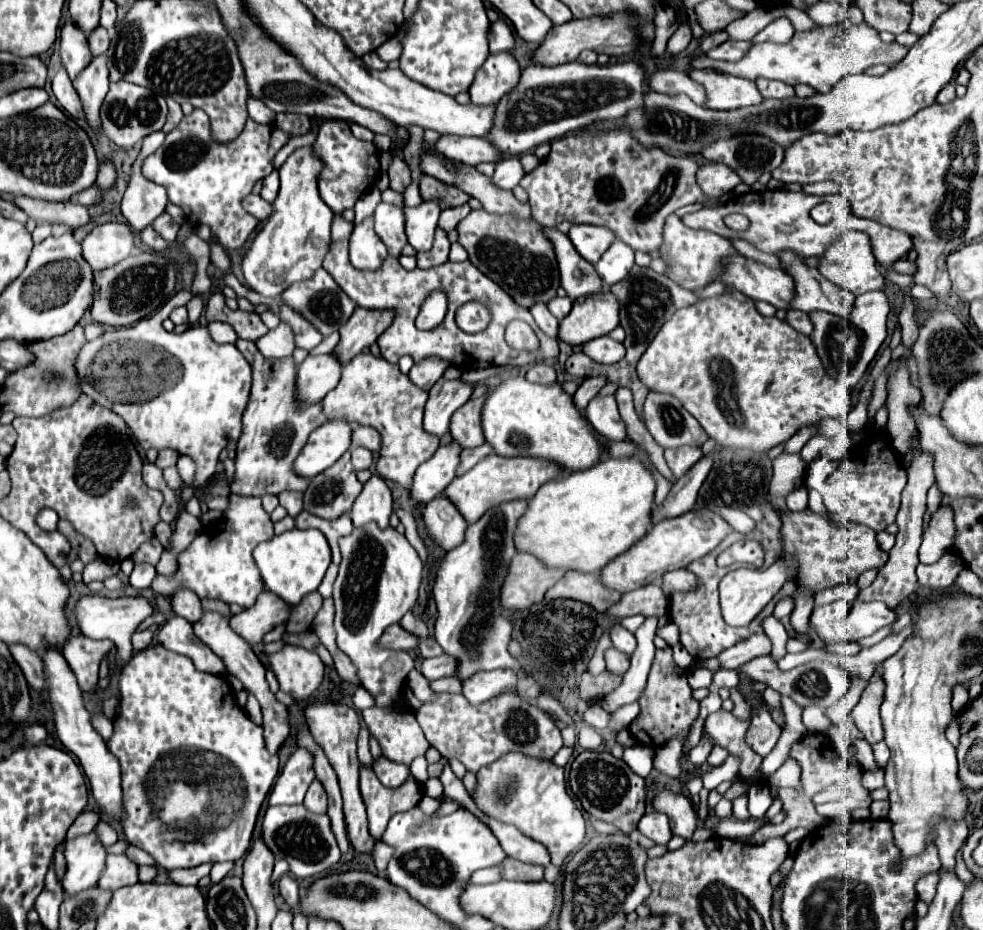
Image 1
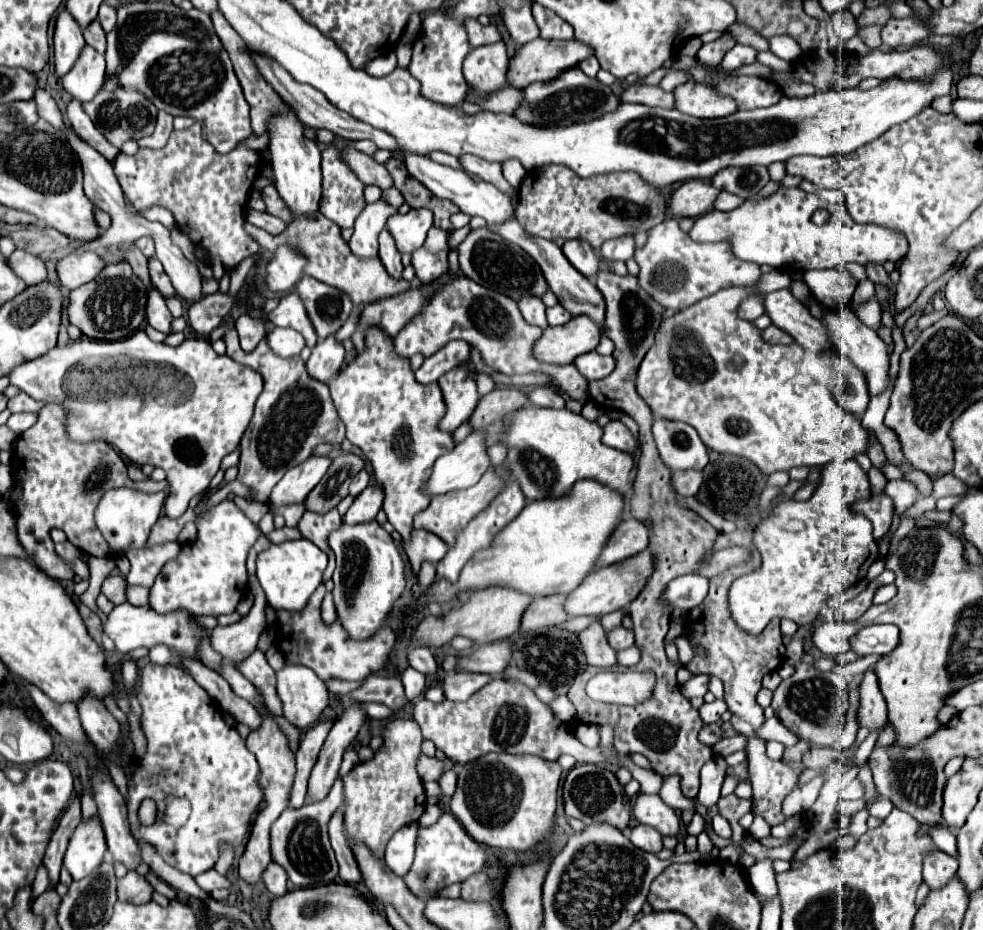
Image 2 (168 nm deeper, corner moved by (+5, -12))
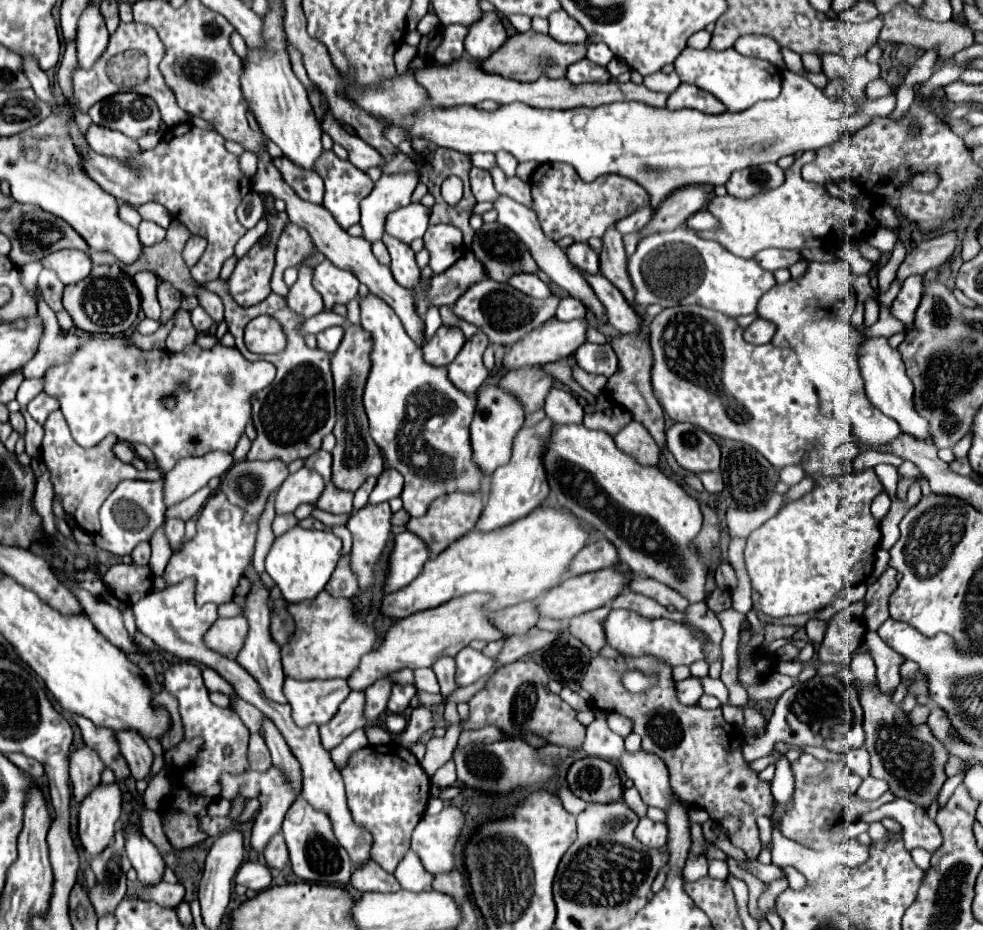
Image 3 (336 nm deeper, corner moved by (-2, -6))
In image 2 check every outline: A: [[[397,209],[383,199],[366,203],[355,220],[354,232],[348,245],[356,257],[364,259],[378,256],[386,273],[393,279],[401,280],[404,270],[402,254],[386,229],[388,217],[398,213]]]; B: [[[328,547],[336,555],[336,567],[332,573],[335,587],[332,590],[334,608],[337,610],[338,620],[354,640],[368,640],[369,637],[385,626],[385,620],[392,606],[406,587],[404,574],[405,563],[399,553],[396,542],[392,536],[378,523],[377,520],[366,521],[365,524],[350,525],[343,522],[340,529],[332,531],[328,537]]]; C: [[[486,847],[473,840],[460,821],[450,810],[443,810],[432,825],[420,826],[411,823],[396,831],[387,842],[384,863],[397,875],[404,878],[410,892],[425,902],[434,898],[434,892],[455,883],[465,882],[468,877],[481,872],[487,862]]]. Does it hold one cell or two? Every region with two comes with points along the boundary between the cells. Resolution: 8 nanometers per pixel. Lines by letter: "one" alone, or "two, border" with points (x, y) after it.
A: two, border (385, 229), (377, 237), (378, 255)
B: one
C: two, border (419, 825), (416, 828), (413, 860), (410, 868), (405, 873), (405, 877)

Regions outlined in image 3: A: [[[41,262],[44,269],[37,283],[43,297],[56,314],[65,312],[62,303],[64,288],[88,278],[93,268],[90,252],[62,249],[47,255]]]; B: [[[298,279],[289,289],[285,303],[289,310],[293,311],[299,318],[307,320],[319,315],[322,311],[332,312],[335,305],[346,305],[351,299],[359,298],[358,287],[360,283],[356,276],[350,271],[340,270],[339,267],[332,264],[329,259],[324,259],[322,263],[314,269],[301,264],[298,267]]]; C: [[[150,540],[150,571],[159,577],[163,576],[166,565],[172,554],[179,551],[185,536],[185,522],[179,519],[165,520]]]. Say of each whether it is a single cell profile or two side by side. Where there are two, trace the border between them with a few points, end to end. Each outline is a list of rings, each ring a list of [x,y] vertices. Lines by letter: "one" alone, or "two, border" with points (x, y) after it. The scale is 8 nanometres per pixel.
A: two, border (44, 268), (50, 268), (65, 285)
B: two, border (313, 269), (311, 285), (320, 295), (322, 306), (325, 309)
C: two, border (163, 523), (163, 530), (169, 548), (173, 553)

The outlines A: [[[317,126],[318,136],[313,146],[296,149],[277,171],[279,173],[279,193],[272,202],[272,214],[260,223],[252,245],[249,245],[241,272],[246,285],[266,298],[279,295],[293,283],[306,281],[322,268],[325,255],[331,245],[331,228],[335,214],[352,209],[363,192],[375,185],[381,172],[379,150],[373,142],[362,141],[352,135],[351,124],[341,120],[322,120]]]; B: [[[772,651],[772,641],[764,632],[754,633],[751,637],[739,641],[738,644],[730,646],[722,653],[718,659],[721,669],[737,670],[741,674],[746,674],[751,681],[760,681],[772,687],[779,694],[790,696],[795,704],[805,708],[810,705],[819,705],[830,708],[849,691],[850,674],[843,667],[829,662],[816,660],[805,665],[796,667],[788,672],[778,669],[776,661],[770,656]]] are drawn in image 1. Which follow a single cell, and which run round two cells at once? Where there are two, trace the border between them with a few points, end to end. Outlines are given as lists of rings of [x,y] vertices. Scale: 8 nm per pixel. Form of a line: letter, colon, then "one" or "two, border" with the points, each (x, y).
A: two, border (311, 146), (312, 152), (322, 163), (317, 174), (319, 196), (334, 214)
B: two, border (769, 656), (755, 656), (741, 664), (737, 668), (738, 670)

